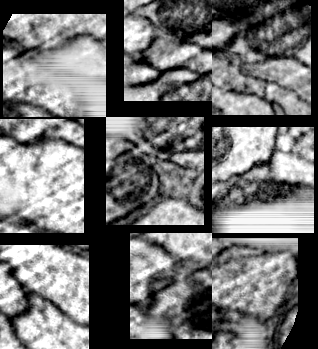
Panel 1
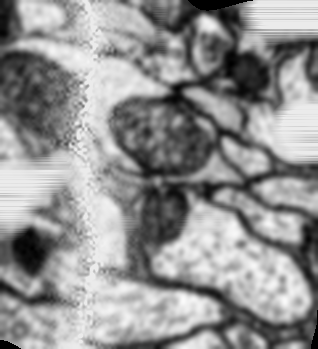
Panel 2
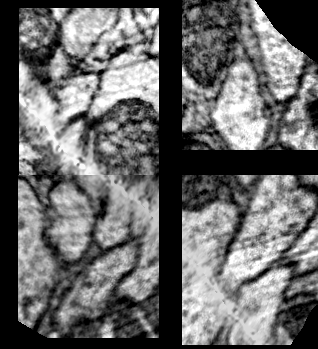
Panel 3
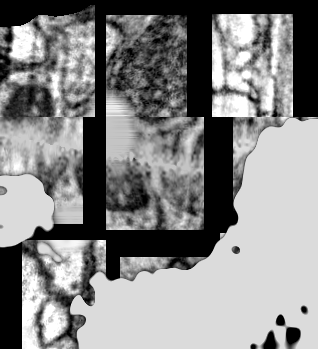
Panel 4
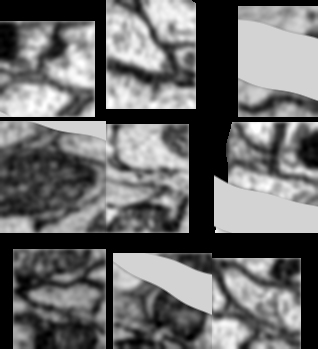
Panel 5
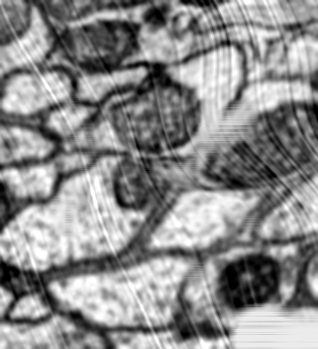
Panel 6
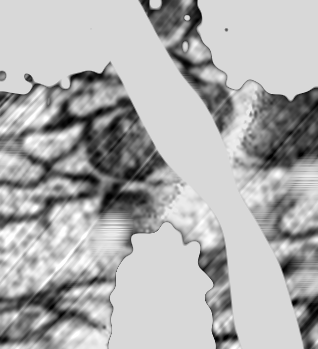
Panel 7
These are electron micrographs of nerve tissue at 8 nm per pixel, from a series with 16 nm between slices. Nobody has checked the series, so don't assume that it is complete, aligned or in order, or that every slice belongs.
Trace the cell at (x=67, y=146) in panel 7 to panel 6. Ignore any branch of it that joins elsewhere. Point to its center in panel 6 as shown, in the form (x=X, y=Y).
(x=62, y=123)

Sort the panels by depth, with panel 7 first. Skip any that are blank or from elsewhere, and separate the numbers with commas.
7, 3, 2, 5, 1, 4, 6

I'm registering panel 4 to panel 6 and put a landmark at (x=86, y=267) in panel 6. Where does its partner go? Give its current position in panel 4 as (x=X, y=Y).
(x=90, y=260)

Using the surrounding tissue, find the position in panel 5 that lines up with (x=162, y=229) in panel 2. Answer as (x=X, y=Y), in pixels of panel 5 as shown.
(x=201, y=258)

